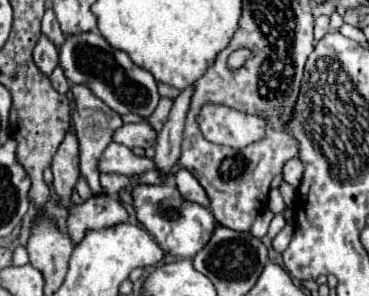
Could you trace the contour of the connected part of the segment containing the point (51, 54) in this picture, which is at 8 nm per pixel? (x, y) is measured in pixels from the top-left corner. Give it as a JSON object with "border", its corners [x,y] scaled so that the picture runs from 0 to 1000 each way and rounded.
{"border":[[[108,122],[92,162],[92,209],[108,230],[108,243],[125,257],[136,257],[157,223],[157,162],[125,122]]]}

